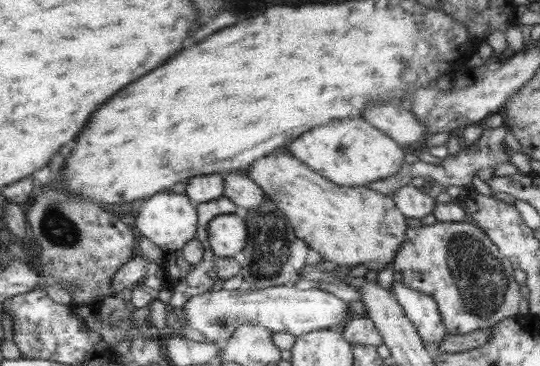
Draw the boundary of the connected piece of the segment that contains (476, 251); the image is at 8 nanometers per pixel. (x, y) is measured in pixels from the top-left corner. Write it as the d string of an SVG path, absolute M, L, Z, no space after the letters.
M468 220L462 222L437 222L432 226L409 228L405 245L394 263L397 283L419 293L427 294L437 301L443 321L451 335L464 335L480 329L487 329L500 320L518 314L517 304L522 296L519 286L513 282L513 268L501 255L492 241Z

